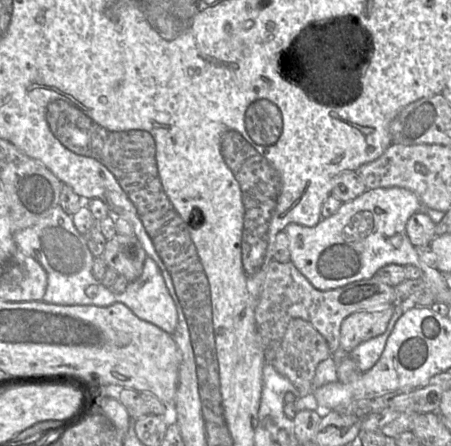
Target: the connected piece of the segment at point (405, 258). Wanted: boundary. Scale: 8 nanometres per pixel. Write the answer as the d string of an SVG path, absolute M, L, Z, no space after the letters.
M388 187L366 190L355 199L343 202L335 214L328 218L322 218L315 226L307 227L295 223L287 225L283 231L289 239L291 262L316 289L321 291L371 278L376 275L380 268L388 264L417 267L422 263L427 266L419 258L415 246L411 243L406 232L408 219L418 212L421 206L418 197L405 188Z

